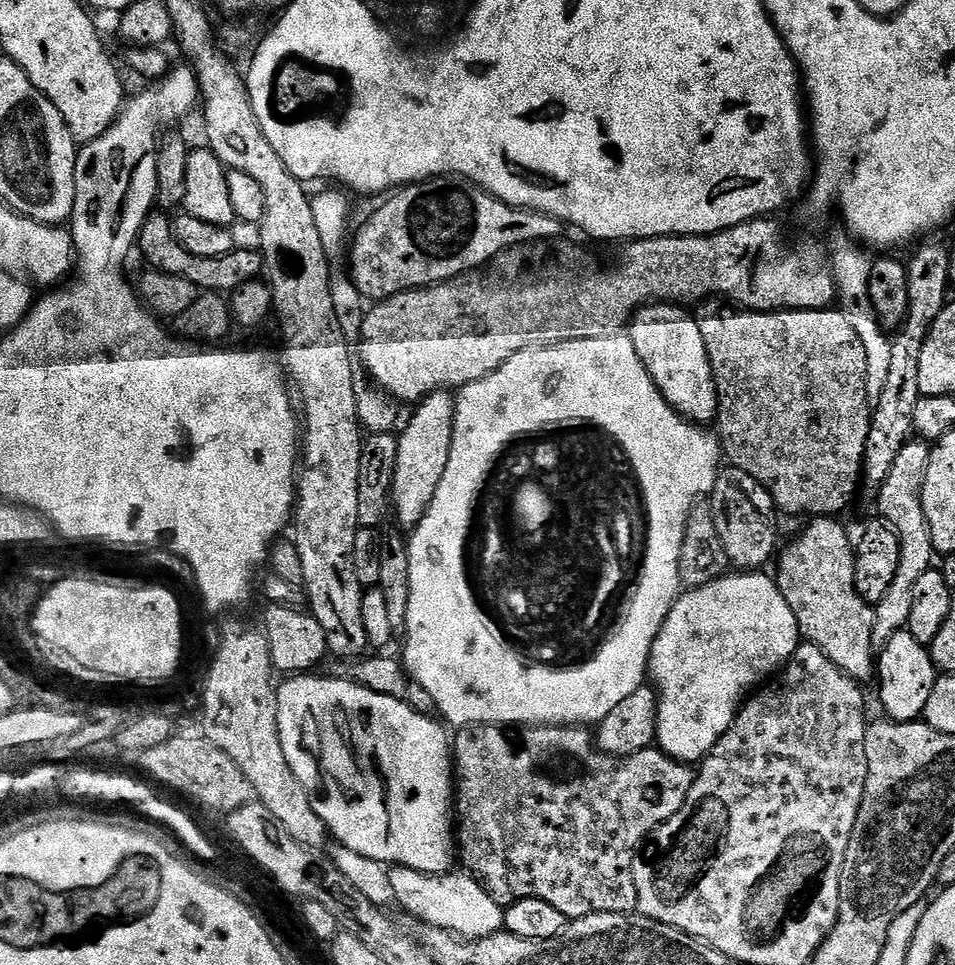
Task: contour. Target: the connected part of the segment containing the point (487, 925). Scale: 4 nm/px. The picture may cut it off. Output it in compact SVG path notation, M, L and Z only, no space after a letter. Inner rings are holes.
M402 866L391 867L388 872L397 905L404 907L405 913L413 919L448 929L464 939L490 937L504 928L503 905L494 902L466 872L426 873Z

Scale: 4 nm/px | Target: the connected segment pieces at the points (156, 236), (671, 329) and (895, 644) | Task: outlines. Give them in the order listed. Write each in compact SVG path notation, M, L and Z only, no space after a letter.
M149 215L144 221L138 241L138 252L144 255L149 269L166 274L178 274L178 278L186 278L186 282L194 282L194 286L206 292L231 294L236 288L257 279L265 271L264 257L259 251L251 252L243 246L237 247L230 254L222 254L218 258L198 258L178 242L172 233L172 220L169 217Z
M663 302L646 304L632 315L626 334L634 350L638 350L638 358L646 366L654 386L658 386L662 398L666 398L679 416L697 426L708 426L711 420L713 423L717 419L720 399L706 354L706 342L702 342L702 330L698 330L687 307Z
M908 631L896 632L884 643L878 656L878 691L885 713L893 720L920 720L938 675L932 653Z

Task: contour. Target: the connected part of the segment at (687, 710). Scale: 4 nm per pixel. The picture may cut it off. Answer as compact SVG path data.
M736 570L720 576L706 586L681 591L658 638L652 644L648 670L658 697L658 747L661 752L683 764L695 765L703 761L712 747L724 737L726 730L730 730L736 720L736 713L740 711L749 693L761 682L775 677L802 643L800 627L794 618L794 610L790 610L790 602L782 598L782 590L775 579L771 575L763 576L764 574L760 570Z

